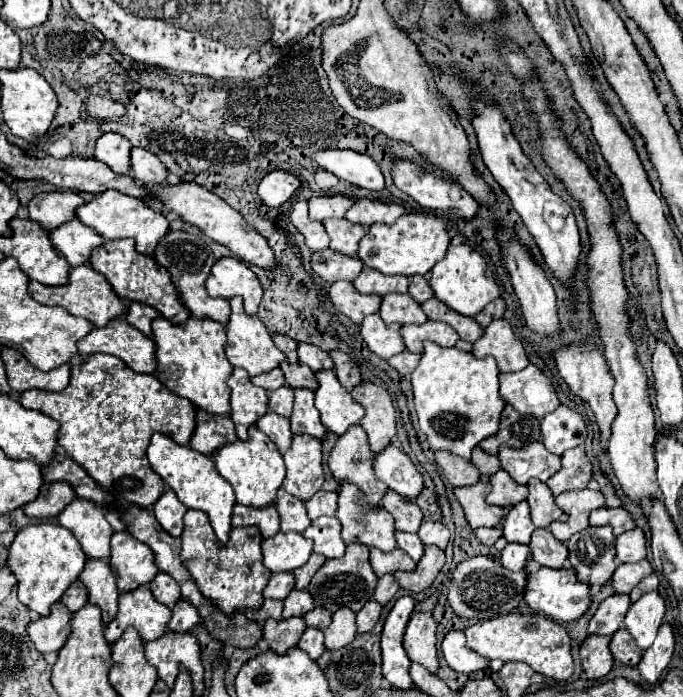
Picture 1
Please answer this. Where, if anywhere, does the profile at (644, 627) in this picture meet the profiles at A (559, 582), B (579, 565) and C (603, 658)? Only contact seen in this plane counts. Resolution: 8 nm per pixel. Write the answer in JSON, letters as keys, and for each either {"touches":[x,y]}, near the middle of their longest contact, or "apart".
{"A":"apart","B":"apart","C":"apart"}

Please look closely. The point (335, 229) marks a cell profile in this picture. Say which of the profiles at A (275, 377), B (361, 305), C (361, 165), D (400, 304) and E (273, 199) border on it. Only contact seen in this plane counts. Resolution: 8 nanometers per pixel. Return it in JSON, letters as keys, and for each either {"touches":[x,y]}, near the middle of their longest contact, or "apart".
{"A":"apart","B":"apart","C":"apart","D":"apart","E":"apart"}

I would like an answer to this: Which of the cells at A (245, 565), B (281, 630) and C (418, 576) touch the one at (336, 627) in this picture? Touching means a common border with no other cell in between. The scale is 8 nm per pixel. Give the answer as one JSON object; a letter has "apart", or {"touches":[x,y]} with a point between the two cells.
{"A":"apart","B":"apart","C":"apart"}

